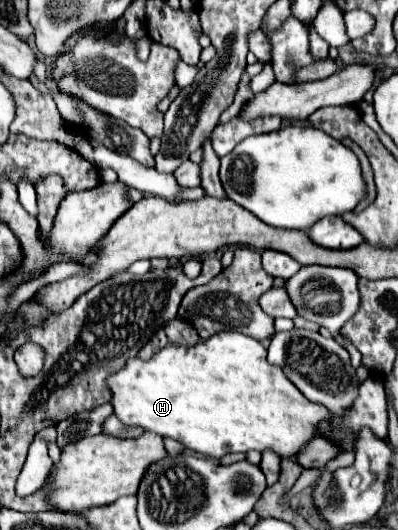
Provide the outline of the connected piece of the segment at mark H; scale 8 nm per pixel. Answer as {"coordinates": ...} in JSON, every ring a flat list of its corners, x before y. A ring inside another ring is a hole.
{"coordinates":[[218,332,194,346,166,344,152,358,130,358,120,372,106,378,112,394,110,404,124,426,138,426,144,432,168,436,188,450,210,458,222,458,228,452,250,452,272,448,280,458,292,458,306,440,316,434,316,424,330,418,330,412,310,402,282,372,266,362,266,348,252,336,240,332]]}

